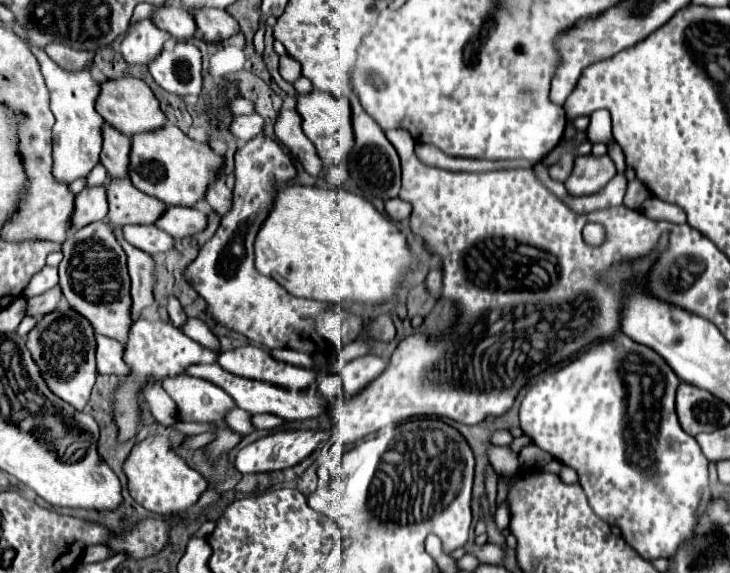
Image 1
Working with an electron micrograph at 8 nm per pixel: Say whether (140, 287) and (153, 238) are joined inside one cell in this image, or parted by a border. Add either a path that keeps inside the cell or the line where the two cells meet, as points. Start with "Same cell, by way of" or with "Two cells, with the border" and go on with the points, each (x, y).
Two cells, with the border (122, 228), (123, 237), (127, 243), (152, 256)

